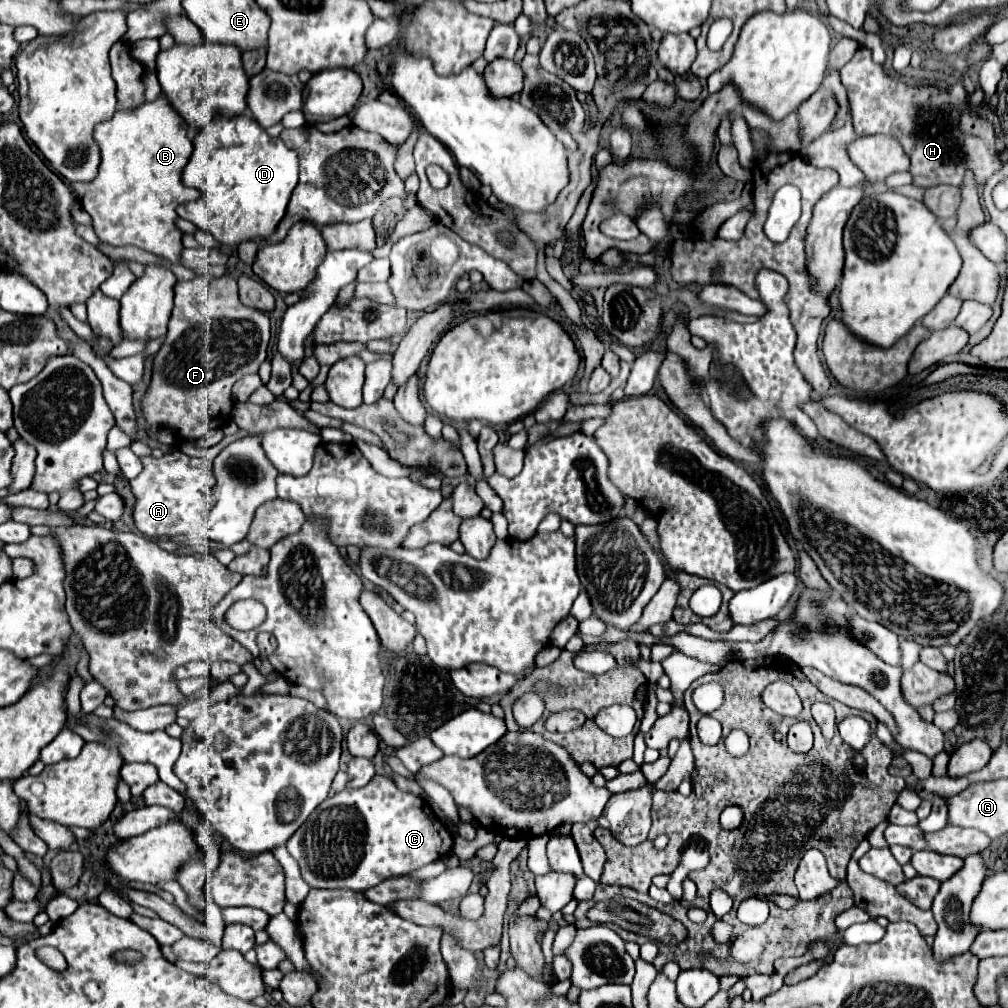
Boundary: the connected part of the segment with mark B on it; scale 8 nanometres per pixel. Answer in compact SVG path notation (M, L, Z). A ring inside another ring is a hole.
M160 94L154 102L144 102L132 110L116 110L110 120L96 124L94 138L102 148L102 162L98 176L92 182L72 184L82 208L92 216L94 232L98 238L112 246L138 246L148 250L156 256L162 256L170 264L182 264L180 252L182 246L182 232L176 228L176 206L182 202L198 200L200 192L196 188L188 188L182 184L182 172L192 154L192 140L188 138L188 124L184 118L174 110L164 94Z

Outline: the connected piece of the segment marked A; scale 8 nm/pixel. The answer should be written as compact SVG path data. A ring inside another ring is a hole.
M180 450L168 452L162 458L144 456L140 460L144 464L144 470L138 478L130 480L132 494L136 496L136 528L150 538L188 534L196 522L208 516L214 504L212 462L204 458L186 456Z

